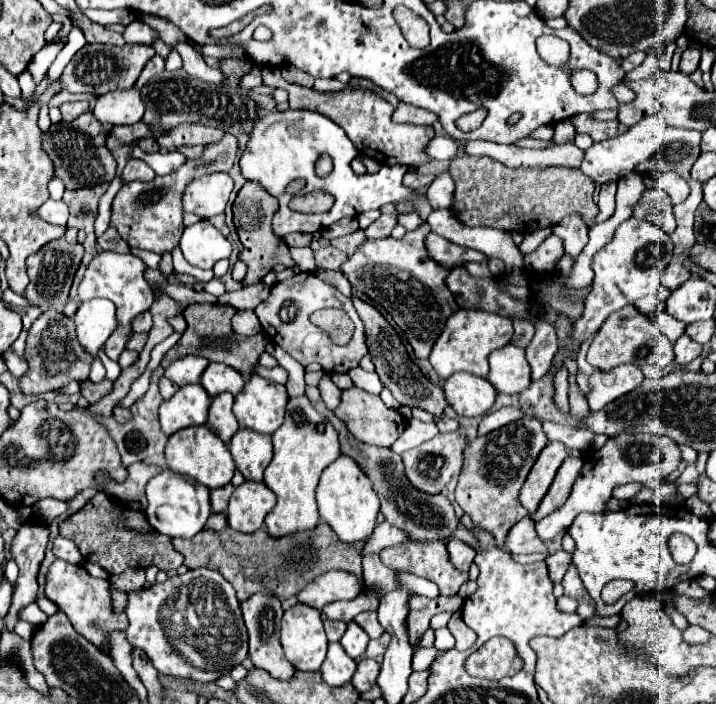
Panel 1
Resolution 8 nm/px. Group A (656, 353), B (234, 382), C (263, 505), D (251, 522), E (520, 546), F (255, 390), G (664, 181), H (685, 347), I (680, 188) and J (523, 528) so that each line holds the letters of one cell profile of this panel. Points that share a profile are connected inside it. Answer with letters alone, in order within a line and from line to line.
A
B
C D
E J
F
G I
H

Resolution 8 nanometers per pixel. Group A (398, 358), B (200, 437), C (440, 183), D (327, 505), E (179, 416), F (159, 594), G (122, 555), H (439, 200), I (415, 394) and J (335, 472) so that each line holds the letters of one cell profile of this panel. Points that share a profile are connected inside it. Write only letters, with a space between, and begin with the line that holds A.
A I
B
C H
D J
E
F
G

